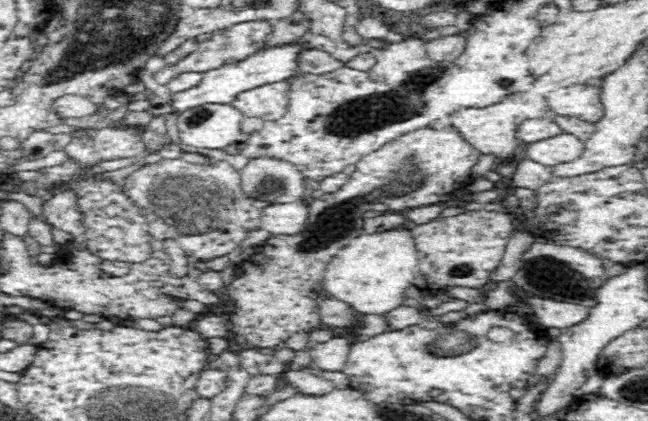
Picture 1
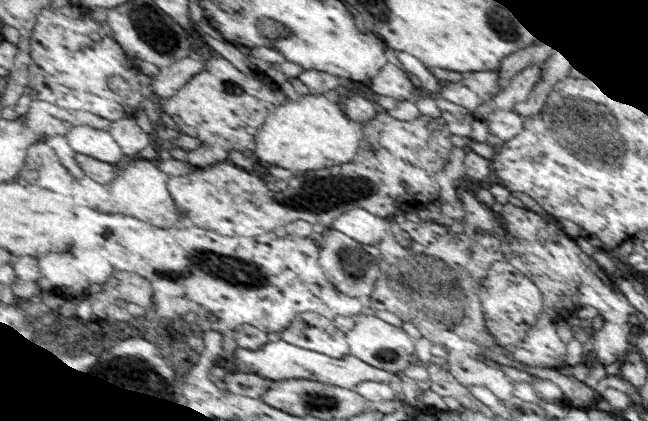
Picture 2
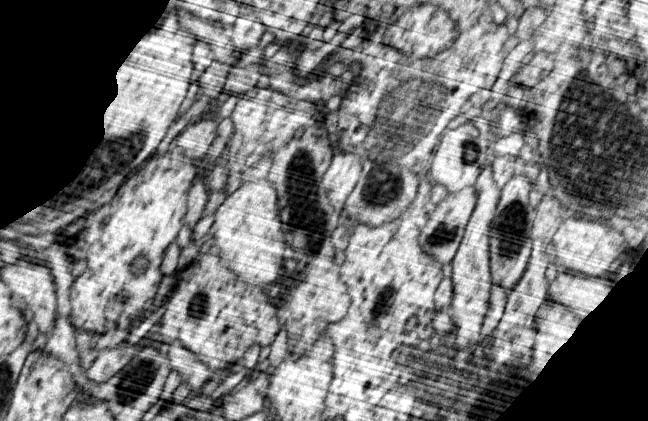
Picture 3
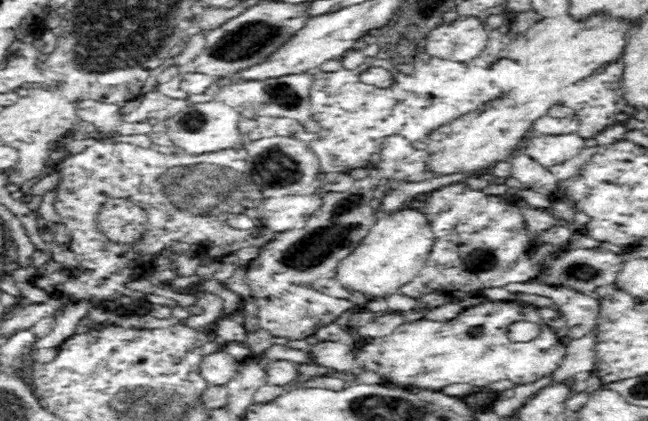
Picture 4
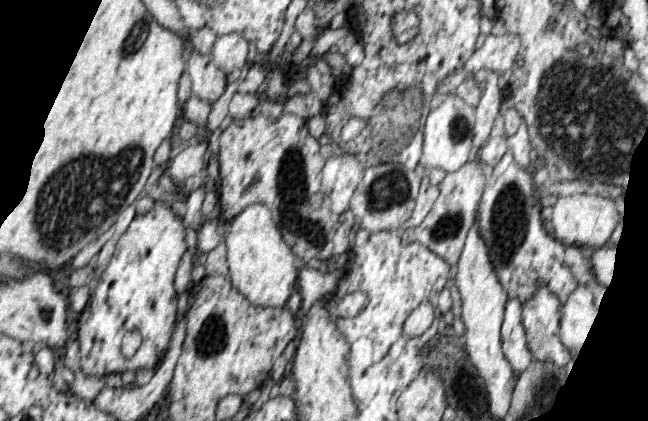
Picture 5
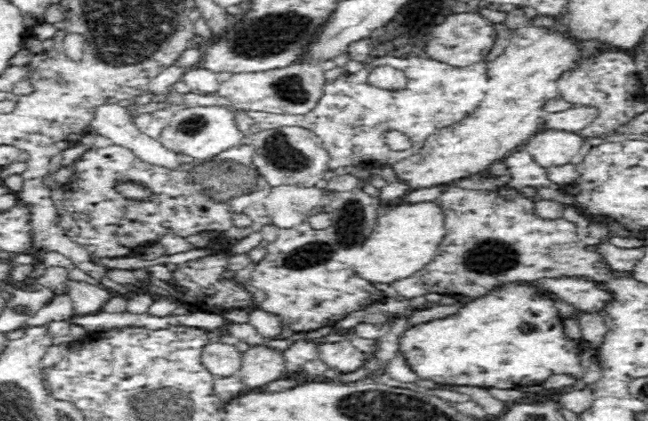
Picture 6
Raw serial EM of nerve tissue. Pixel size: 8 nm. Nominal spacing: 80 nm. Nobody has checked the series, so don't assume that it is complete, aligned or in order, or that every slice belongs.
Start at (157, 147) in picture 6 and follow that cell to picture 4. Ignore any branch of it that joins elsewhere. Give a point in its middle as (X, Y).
(106, 117)

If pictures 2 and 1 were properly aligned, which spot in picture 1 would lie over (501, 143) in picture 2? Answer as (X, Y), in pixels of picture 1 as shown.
(207, 360)

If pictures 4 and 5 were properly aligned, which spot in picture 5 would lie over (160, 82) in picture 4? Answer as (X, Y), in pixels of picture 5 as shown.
(510, 116)

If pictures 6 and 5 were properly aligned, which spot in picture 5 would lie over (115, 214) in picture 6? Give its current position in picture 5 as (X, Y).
(409, 20)

